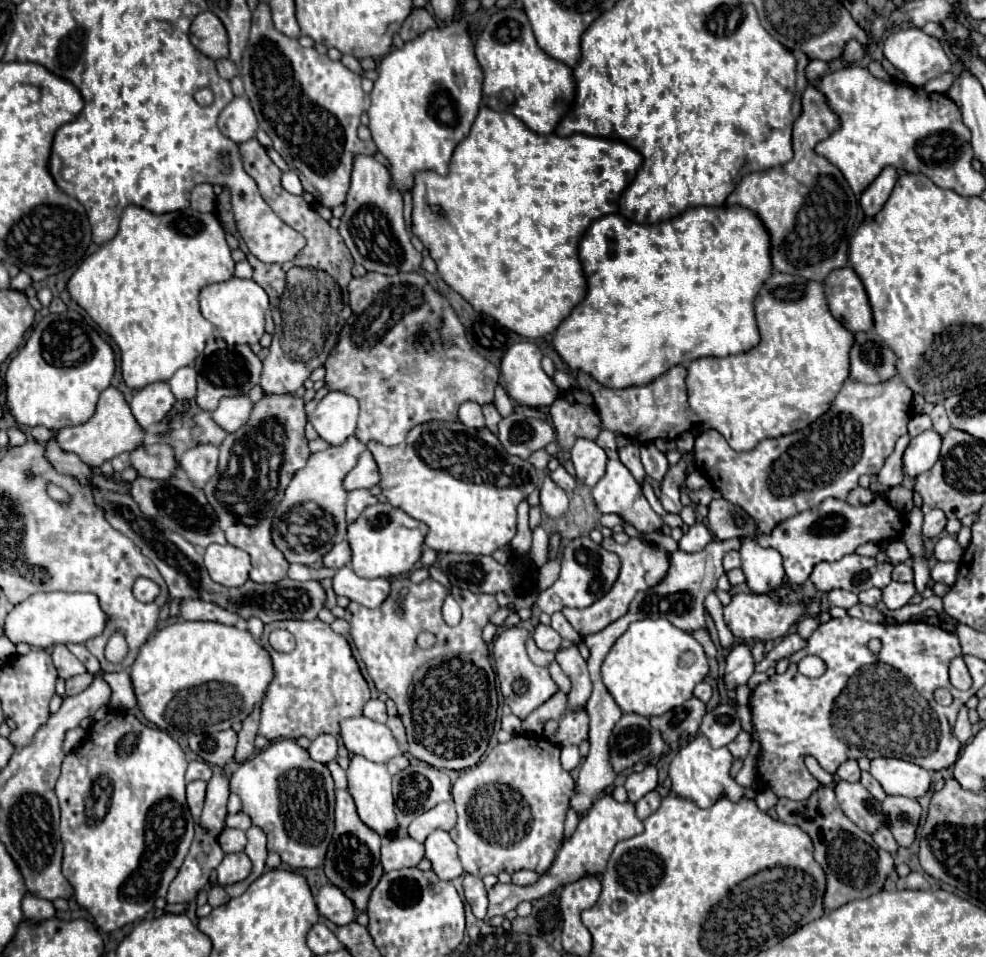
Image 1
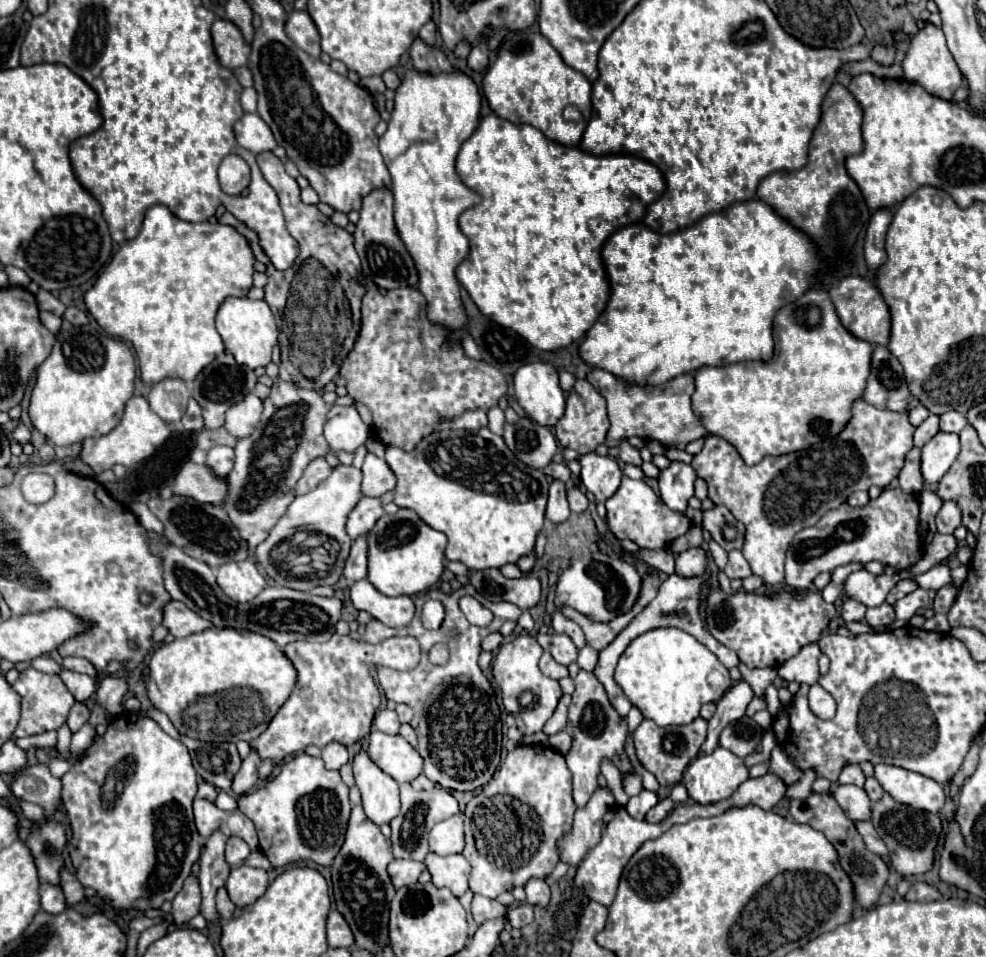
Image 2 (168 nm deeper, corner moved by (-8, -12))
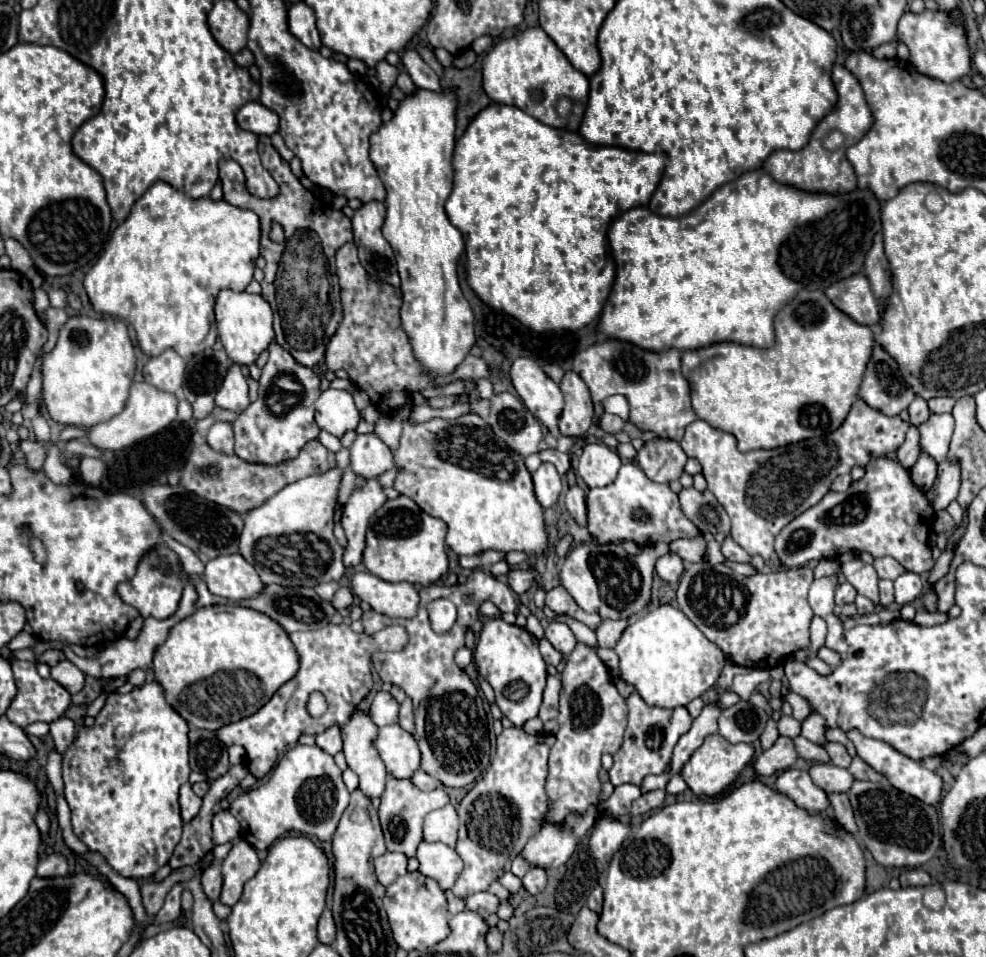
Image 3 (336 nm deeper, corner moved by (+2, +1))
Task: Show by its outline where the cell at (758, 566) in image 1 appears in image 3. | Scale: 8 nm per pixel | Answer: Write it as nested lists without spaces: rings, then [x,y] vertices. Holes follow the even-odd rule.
[[[859,398],[851,406],[845,422],[823,438],[809,438],[773,450],[753,450],[743,454],[737,450],[733,434],[717,430],[705,420],[695,420],[689,424],[679,444],[689,458],[701,462],[707,488],[731,518],[731,538],[749,556],[763,556],[769,560],[775,552],[773,540],[783,526],[815,506],[829,492],[831,482],[841,474],[849,474],[855,464],[865,468],[873,458],[883,458],[889,452],[895,452],[903,444],[907,428],[909,424],[899,416],[885,416],[881,410],[867,406],[865,400]]]

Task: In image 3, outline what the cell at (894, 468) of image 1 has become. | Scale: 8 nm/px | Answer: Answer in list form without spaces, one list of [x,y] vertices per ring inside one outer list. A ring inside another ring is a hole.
[[[911,426],[909,432],[907,432],[905,442],[903,442],[903,444],[899,446],[899,450],[897,450],[897,462],[899,462],[903,468],[909,470],[909,468],[917,462],[919,452],[921,452],[921,446],[919,446],[919,432],[917,432],[915,426]]]

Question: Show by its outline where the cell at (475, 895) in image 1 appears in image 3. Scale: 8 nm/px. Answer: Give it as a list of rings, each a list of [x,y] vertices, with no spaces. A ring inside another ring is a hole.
[[[477,892],[477,894],[471,894],[465,898],[465,904],[467,904],[467,910],[473,910],[473,912],[481,912],[481,916],[489,916],[493,912],[497,912],[497,906],[499,906],[499,898],[491,892]]]

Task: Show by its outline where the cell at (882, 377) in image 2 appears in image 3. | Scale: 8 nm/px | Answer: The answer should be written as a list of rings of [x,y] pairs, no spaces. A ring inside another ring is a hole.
[[[873,346],[871,360],[867,364],[859,396],[871,406],[887,416],[897,416],[915,398],[909,384],[905,384],[897,362],[879,346]]]

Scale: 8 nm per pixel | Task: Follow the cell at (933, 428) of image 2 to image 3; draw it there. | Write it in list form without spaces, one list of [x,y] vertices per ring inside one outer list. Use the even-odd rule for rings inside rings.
[[[919,396],[909,404],[907,410],[909,410],[909,422],[911,422],[913,426],[923,424],[923,422],[931,416],[931,412],[929,412],[929,408],[927,408],[927,402],[921,400]]]

